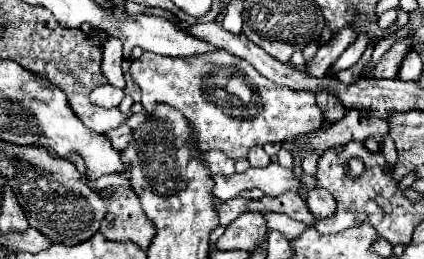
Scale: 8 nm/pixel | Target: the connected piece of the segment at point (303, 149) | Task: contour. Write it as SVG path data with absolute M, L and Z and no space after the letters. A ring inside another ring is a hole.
M349 109L347 115L325 129L313 131L305 135L299 135L295 141L285 141L281 147L289 153L299 153L303 163L303 171L309 175L315 175L317 161L325 149L346 144L347 141L365 141L373 137L375 141L383 141L383 137L389 133L387 119L365 119L357 109ZM307 145L315 145L319 153L307 153Z

